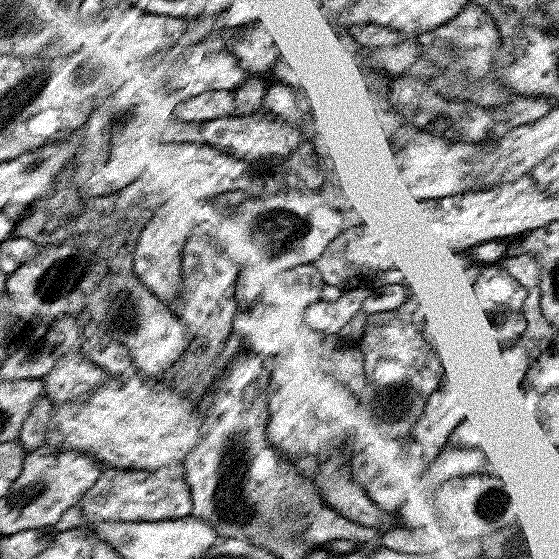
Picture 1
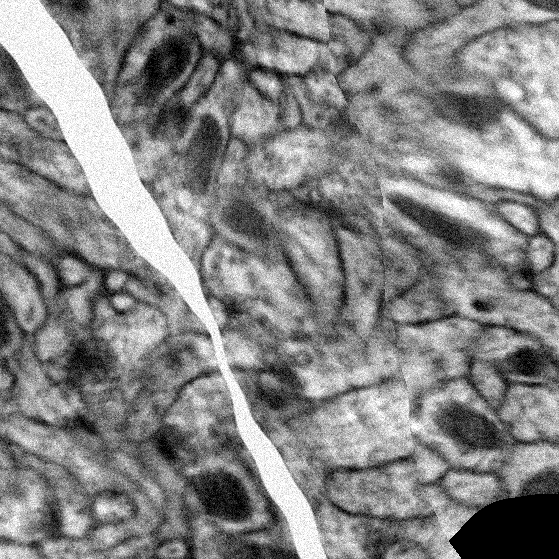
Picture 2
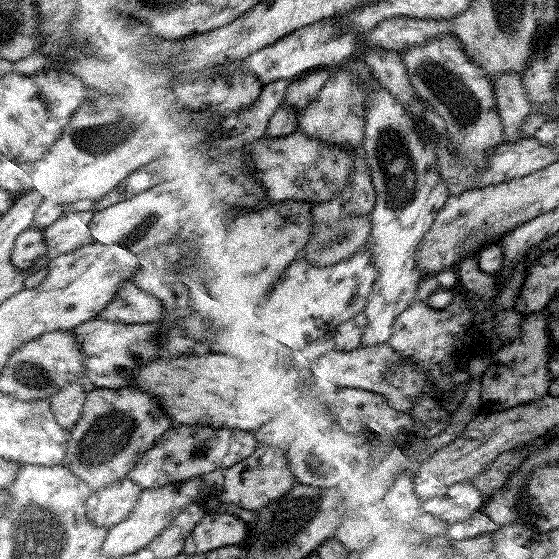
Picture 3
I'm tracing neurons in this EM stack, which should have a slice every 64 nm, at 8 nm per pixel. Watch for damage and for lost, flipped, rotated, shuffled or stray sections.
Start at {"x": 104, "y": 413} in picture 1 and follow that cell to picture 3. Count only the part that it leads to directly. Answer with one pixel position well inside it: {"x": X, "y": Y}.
{"x": 212, "y": 391}

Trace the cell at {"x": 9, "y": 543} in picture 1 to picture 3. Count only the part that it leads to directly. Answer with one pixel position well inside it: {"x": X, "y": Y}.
{"x": 112, "y": 506}

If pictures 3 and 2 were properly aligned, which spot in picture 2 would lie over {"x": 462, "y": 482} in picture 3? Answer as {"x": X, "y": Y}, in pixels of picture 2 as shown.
{"x": 110, "y": 493}

